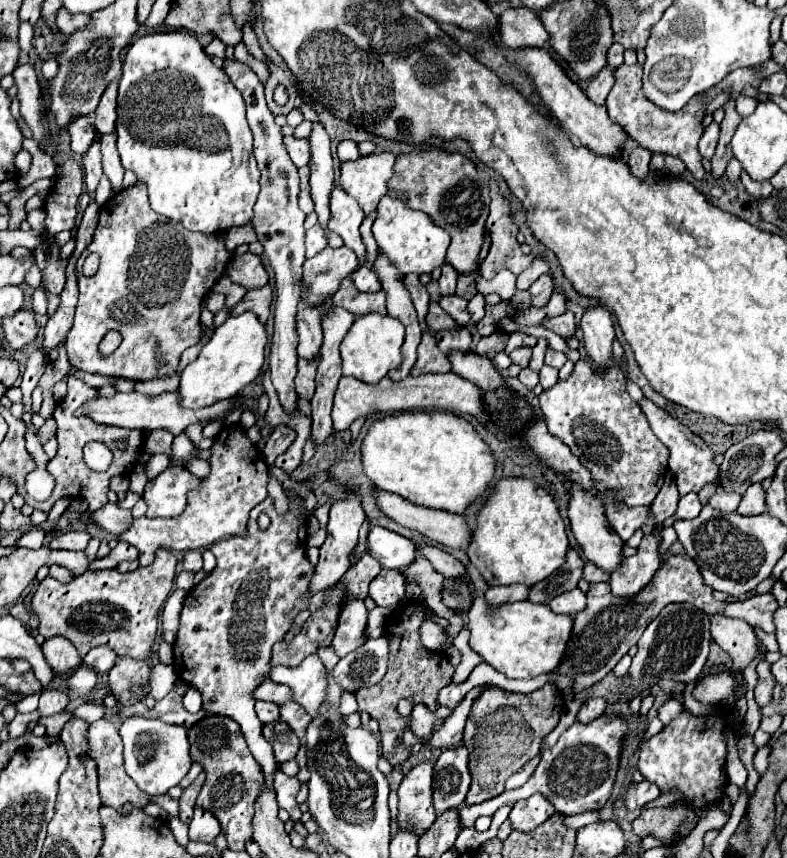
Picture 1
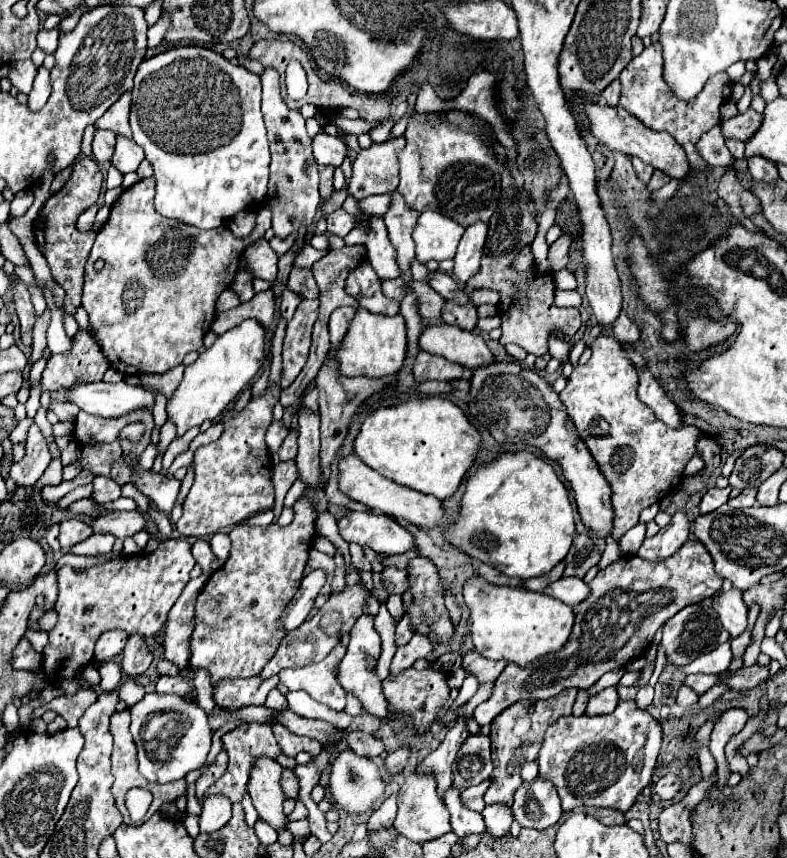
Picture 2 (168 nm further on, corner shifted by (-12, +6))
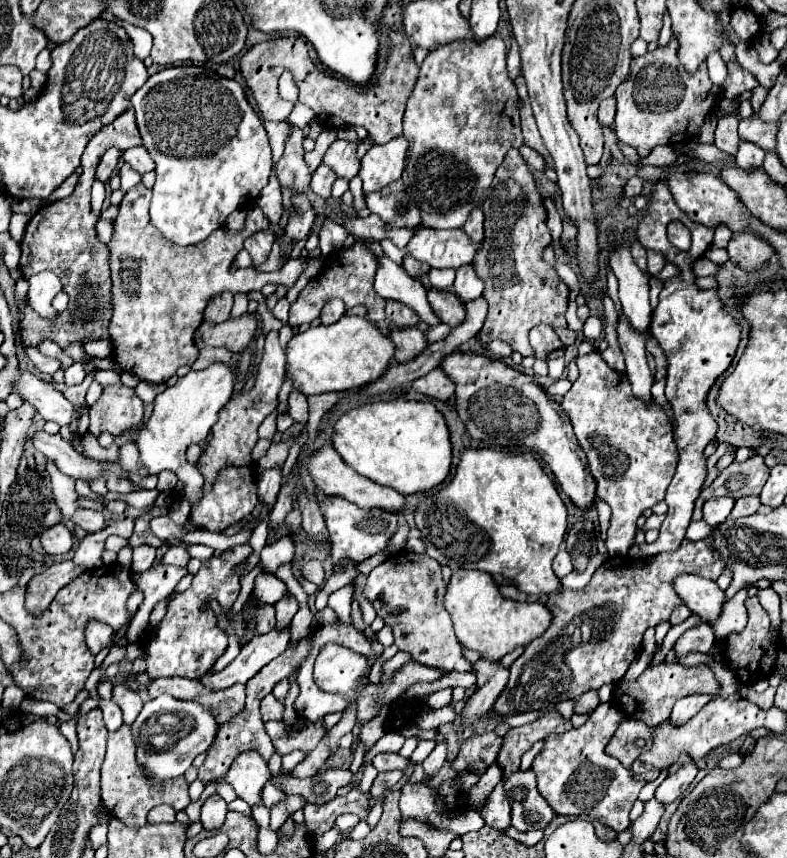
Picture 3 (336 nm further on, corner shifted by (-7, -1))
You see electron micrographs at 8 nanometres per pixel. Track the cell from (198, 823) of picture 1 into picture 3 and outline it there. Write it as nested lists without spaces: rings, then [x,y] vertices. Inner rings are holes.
[[[211,795],[203,807],[201,807],[201,823],[205,831],[215,831],[219,829],[219,825],[223,825],[227,815],[227,803],[223,801],[221,795]]]

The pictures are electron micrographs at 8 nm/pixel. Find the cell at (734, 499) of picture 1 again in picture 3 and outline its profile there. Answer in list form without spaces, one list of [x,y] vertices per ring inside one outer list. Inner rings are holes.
[[[749,495],[749,497],[739,497],[737,501],[735,501],[735,507],[733,507],[733,511],[731,511],[731,517],[747,517],[747,515],[753,515],[753,513],[757,513],[757,509],[759,509],[759,497],[755,497],[755,495]]]

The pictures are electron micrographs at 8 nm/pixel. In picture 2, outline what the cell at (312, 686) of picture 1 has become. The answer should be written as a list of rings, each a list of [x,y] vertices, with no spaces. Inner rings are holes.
[[[338,644],[324,660],[316,664],[308,664],[296,670],[282,670],[280,682],[288,686],[288,690],[304,690],[316,702],[326,704],[328,708],[342,712],[346,706],[346,696],[342,686],[332,676],[332,666],[342,658],[344,646]]]

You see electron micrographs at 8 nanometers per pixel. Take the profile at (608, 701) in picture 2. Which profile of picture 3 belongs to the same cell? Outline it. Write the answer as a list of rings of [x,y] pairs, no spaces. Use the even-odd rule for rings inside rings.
[[[583,693],[583,697],[577,699],[575,703],[575,713],[589,713],[589,711],[595,711],[599,705],[599,695],[597,693]]]

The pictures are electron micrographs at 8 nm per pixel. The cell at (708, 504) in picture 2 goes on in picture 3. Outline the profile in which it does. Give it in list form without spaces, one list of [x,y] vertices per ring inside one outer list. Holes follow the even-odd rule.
[[[715,497],[715,499],[707,499],[705,501],[705,505],[703,505],[703,521],[707,523],[707,525],[711,525],[711,527],[715,527],[715,525],[719,525],[719,523],[723,523],[727,517],[729,517],[729,513],[731,513],[731,509],[733,509],[733,497]]]

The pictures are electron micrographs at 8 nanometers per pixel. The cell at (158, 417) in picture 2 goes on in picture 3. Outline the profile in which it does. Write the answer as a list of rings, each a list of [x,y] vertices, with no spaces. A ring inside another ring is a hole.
[[[141,381],[135,387],[135,392],[136,392],[136,395],[139,396],[139,398],[144,403],[153,403],[155,397],[159,393],[162,393],[166,388],[167,388],[166,383],[153,384],[146,381]]]

